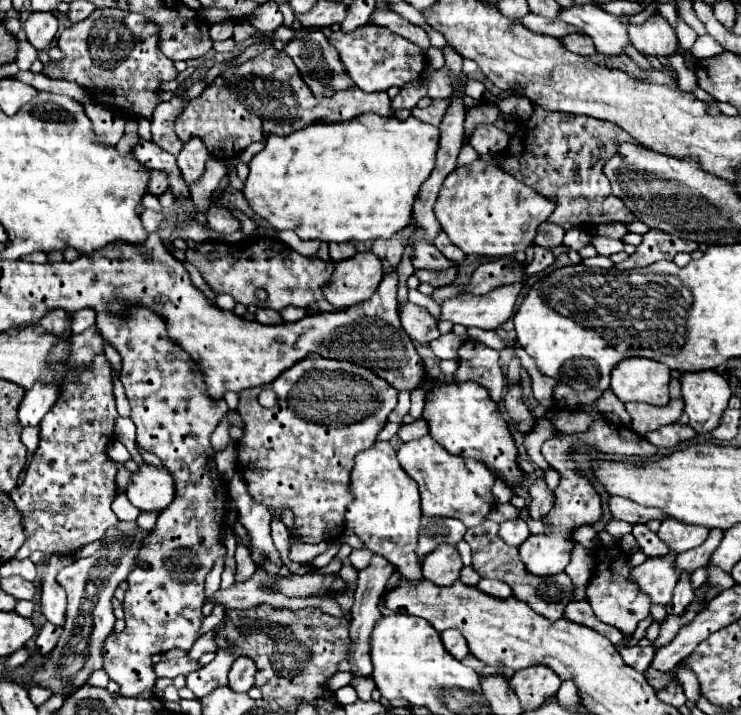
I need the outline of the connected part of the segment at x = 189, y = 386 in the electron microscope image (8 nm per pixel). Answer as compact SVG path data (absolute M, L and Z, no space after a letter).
M131 309L129 317L117 317L111 313L97 315L95 321L97 329L101 331L103 339L115 347L121 355L123 369L121 369L121 383L125 387L125 395L131 405L131 421L137 427L137 443L161 457L165 469L171 473L175 483L175 499L165 511L161 511L153 531L143 539L137 559L141 565L135 565L129 571L127 577L127 591L123 599L123 611L125 611L125 629L123 633L111 633L105 639L103 649L103 669L107 671L109 679L119 683L121 695L135 697L143 691L153 689L153 677L149 659L155 653L165 653L169 649L191 649L193 643L199 639L195 633L201 631L203 621L203 589L205 589L205 577L213 569L215 561L221 557L225 559L227 549L221 543L221 529L225 527L225 483L217 471L217 465L213 461L213 447L211 447L211 433L217 427L219 419L227 413L225 403L213 403L207 395L205 381L199 375L201 371L195 371L191 365L195 365L187 353L183 353L179 347L169 343L169 337L165 333L165 323L155 313L149 313L149 309Z

